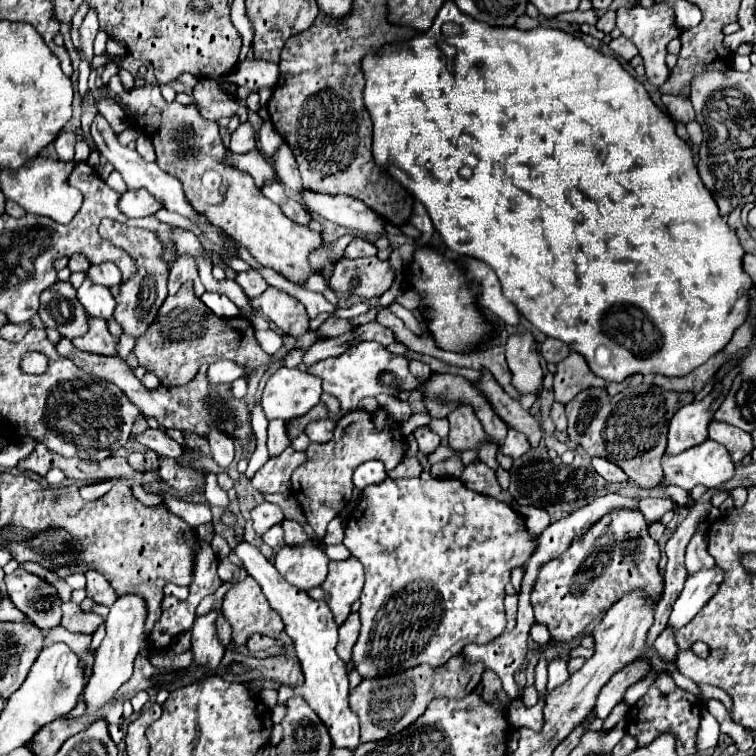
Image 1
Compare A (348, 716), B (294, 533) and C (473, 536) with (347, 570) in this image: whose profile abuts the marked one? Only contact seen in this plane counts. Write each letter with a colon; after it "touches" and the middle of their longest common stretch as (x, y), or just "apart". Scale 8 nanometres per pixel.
A: touches (333, 616)
B: apart
C: touches (363, 573)

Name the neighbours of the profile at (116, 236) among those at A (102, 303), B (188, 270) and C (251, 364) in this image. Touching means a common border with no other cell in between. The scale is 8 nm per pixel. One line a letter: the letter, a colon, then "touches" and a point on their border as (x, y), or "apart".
A: touches (115, 307)
B: touches (167, 280)
C: touches (153, 320)

